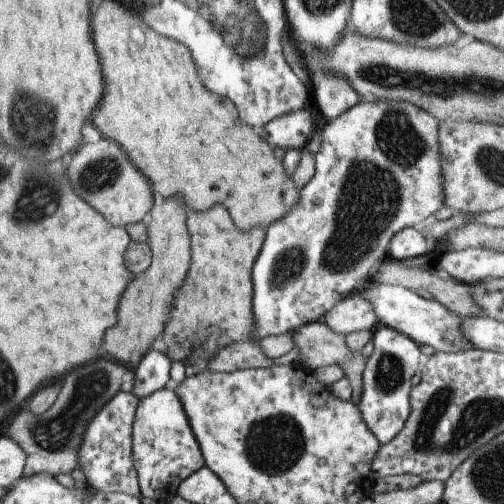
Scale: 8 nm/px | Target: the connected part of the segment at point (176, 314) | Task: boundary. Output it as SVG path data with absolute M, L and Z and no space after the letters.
M218 204L206 212L188 210L188 230L192 238L190 268L184 282L174 293L160 339L163 347L166 348L166 354L172 361L178 360L184 365L193 366L196 372L200 372L206 370L207 360L222 347L236 341L256 340L251 332L253 329L253 284L250 270L264 242L264 228L256 226L248 232L240 232L234 226L228 210L224 210L224 206Z

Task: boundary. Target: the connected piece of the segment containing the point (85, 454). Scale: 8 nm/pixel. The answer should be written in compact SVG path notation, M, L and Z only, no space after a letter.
M120 390L88 421L77 453L79 468L92 491L140 497L139 478L131 457L133 422L139 401L132 392Z

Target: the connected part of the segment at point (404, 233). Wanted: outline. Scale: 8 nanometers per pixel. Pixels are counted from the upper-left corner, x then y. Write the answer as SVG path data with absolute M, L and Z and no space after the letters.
M413 227L403 228L391 238L388 258L401 261L424 256L431 251L428 243L429 241L422 232L416 231Z

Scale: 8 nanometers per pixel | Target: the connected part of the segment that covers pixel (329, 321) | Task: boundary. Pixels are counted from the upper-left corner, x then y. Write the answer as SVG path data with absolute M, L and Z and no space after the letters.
M354 294L335 304L322 320L334 332L344 336L355 330L372 330L372 327L379 322L372 304L364 297Z

